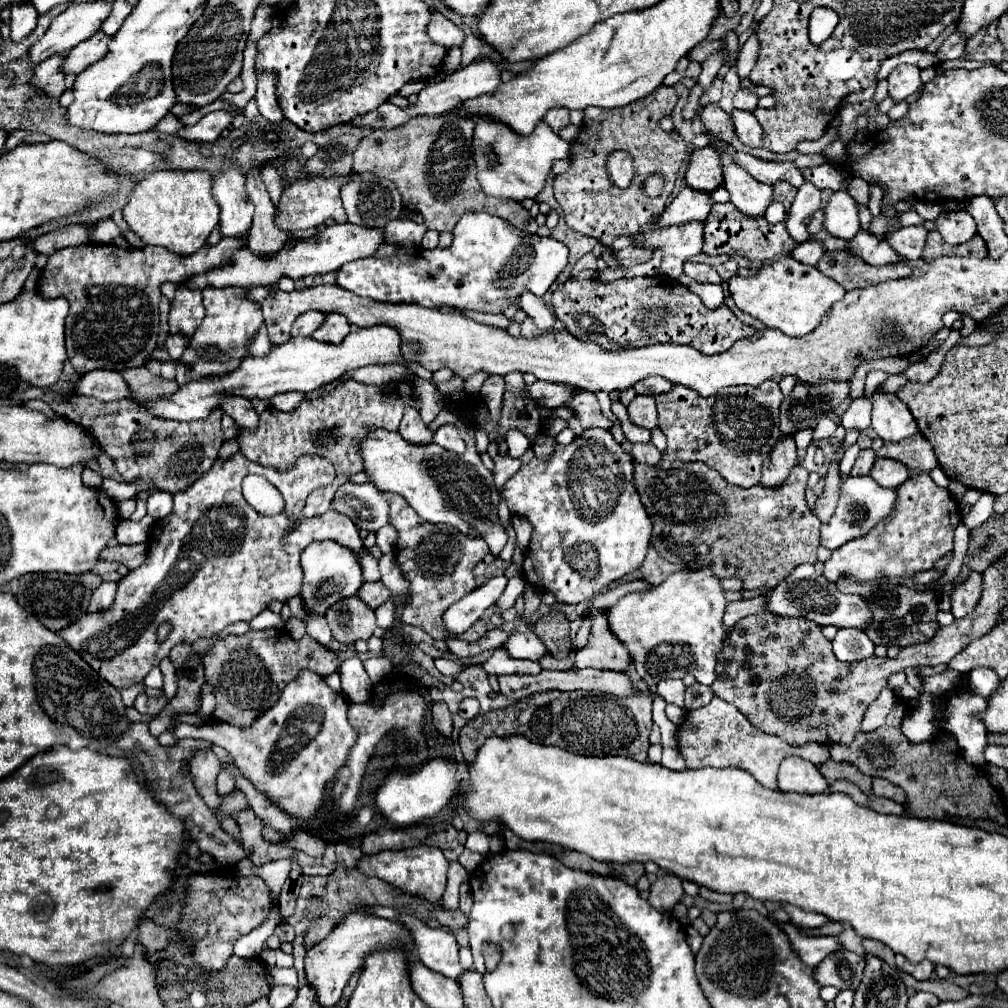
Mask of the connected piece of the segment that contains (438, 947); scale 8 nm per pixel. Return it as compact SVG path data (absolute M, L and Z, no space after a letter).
M372 906L370 914L390 918L390 920L396 920L398 924L404 924L412 934L420 962L426 968L430 968L432 972L438 972L446 978L452 978L452 980L460 978L460 974L462 974L460 962L458 962L458 948L460 946L458 946L452 932L430 928L424 922L420 922L418 918L414 918L410 914L402 914L394 908Z

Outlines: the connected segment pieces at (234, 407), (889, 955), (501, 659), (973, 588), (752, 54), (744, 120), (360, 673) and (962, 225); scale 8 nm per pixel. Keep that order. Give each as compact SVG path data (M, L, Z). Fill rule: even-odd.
M226 398L222 402L222 410L234 418L238 428L242 428L242 430L258 428L258 412L246 398Z
M864 938L862 940L862 946L864 946L864 950L866 952L872 952L874 956L880 956L884 962L888 962L888 964L894 964L894 952L886 946L886 944L880 944L878 940L868 940L868 938Z
M496 648L492 652L492 656L482 664L486 674L540 674L542 668L538 662L530 662L530 660L512 660L510 656L506 656L504 648Z
M976 572L976 574L970 574L966 582L958 584L956 590L950 594L954 618L966 618L978 606L980 594L982 594L982 576Z
M752 34L748 38L748 42L744 44L738 60L736 60L736 72L742 78L748 78L750 70L754 68L754 62L756 62L756 56L758 56L758 40L756 40L756 34Z
M734 110L732 120L736 126L736 136L740 138L742 144L750 148L760 148L762 146L762 126L758 124L756 116L744 110Z
M348 658L340 666L342 676L342 694L352 704L364 704L370 700L372 682L364 670L364 664L360 658Z
M946 212L936 218L936 228L948 244L964 244L976 234L976 222L968 212Z

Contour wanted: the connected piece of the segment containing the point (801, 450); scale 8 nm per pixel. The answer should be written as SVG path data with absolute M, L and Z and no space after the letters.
M809 428L809 429L797 432L794 435L794 440L797 447L797 459L799 461L801 461L804 458L806 454L806 449L812 441L812 432L813 432L813 428Z

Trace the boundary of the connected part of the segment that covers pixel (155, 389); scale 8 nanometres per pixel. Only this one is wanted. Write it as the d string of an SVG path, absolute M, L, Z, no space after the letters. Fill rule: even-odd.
M138 366L138 368L128 368L122 372L122 376L128 380L130 384L130 392L134 398L140 400L152 400L152 398L160 398L166 394L176 392L178 384L176 380L166 380L160 374L152 374L146 366Z

